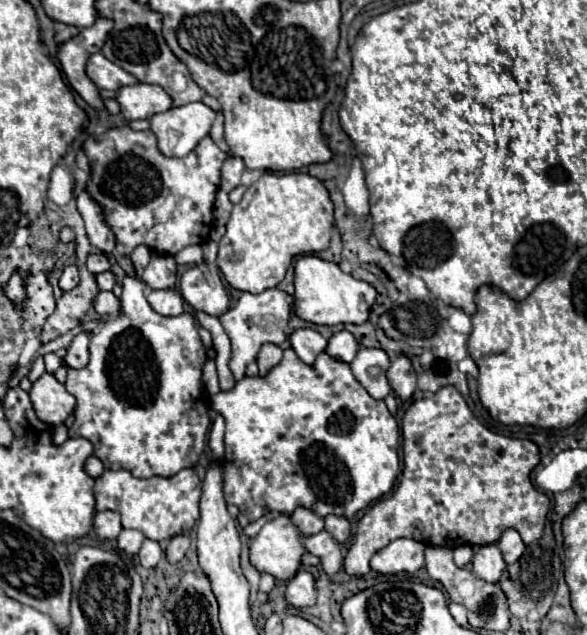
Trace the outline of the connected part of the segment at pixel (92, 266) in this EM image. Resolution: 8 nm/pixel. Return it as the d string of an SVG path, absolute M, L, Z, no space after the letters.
M92 253L92 255L88 255L88 259L86 259L86 269L90 271L90 273L102 273L102 271L108 271L110 269L110 263L108 263L108 257L104 255L104 253Z

